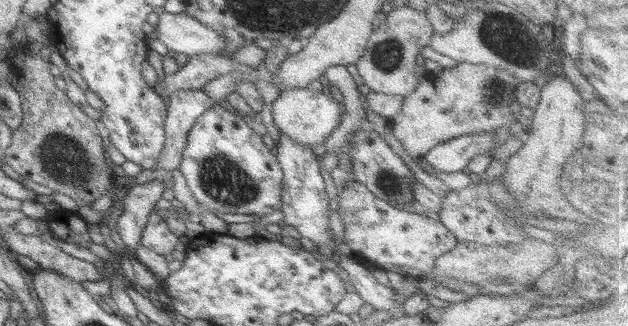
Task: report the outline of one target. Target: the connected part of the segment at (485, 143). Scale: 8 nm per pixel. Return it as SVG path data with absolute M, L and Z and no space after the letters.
M495 134L462 135L434 145L420 159L435 169L435 172L461 172L467 163L479 154L494 149Z

